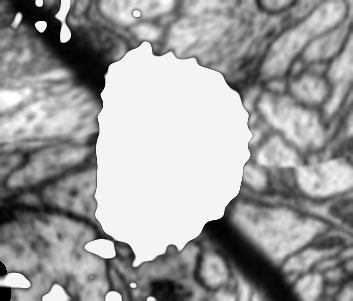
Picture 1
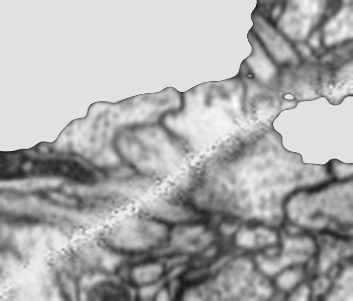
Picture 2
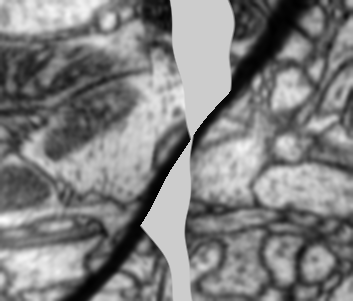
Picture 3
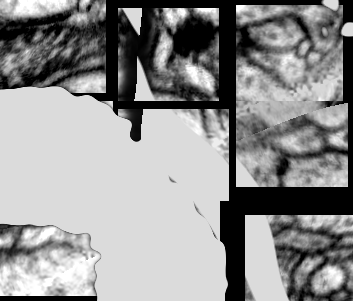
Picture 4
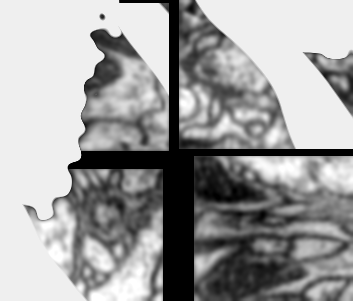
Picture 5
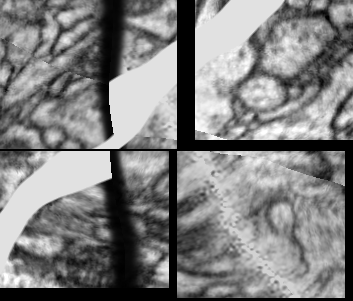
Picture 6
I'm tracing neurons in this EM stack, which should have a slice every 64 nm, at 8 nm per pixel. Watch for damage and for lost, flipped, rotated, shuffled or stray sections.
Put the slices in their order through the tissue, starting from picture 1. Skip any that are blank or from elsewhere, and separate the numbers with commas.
1, 4, 3, 2, 5, 6

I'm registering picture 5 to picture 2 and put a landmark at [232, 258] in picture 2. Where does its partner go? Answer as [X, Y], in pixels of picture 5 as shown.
[230, 133]

